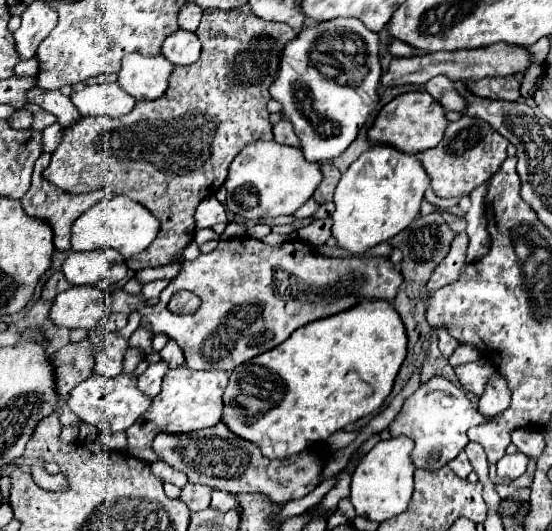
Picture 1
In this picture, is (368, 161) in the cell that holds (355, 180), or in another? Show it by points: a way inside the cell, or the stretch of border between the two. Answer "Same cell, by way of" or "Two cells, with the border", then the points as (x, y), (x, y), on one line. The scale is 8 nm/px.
Same cell, by way of (366, 174)

